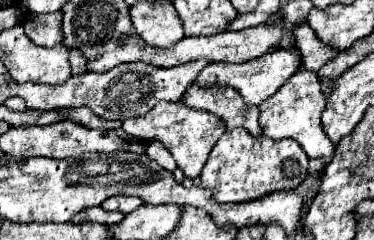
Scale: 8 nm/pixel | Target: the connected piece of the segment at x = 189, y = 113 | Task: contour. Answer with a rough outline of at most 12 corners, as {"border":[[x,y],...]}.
{"border":[[159,102],[123,130],[157,138],[189,178],[201,174],[223,120]]}

